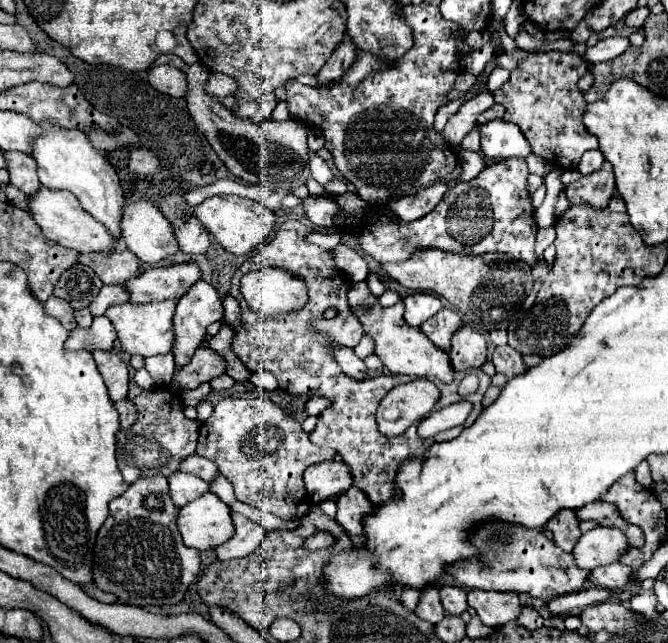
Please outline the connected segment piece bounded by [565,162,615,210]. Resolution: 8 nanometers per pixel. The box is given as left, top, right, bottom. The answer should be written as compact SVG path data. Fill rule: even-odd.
M605 162L595 174L583 176L575 184L569 184L565 194L569 200L585 202L597 210L605 210L615 192L615 178L611 164Z

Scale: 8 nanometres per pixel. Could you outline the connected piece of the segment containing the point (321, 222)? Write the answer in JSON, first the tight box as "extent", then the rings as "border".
{"extent":[303,196,339,228],"border":[[[307,196],[303,202],[303,208],[307,212],[307,218],[319,226],[319,228],[335,228],[335,216],[339,212],[337,202],[325,198],[325,196]]]}

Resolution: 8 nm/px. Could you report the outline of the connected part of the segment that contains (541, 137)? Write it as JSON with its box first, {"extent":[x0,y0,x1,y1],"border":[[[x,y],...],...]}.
{"extent":[493,52,597,168],"border":[[[539,52],[521,60],[511,72],[511,78],[493,92],[495,102],[505,106],[503,120],[513,122],[521,128],[529,140],[533,154],[545,158],[549,164],[559,168],[577,168],[579,158],[587,150],[595,150],[597,138],[591,136],[583,126],[585,100],[577,88],[577,80],[585,74],[584,57],[576,52]]]}

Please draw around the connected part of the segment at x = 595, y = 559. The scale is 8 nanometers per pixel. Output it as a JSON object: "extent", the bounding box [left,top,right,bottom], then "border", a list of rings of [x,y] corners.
{"extent":[573,526,627,570],"border":[[[599,526],[595,530],[585,532],[579,538],[579,542],[573,548],[573,556],[579,568],[593,570],[599,566],[619,562],[627,548],[627,536],[623,536],[621,530]]]}

